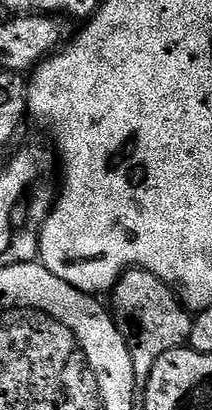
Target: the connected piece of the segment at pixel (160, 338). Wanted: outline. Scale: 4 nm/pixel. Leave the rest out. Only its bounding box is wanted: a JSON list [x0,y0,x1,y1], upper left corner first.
[112,268,194,386]

